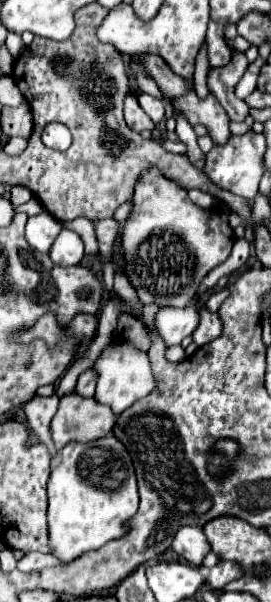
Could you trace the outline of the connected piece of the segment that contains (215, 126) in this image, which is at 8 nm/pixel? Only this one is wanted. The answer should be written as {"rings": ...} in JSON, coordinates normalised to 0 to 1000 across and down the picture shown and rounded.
{"rings":[[[690,150],[675,159],[638,166],[646,186],[675,189],[705,209],[749,206],[801,243],[830,243],[852,229],[845,216],[845,193],[808,166],[771,153],[764,163],[734,163],[720,150]]]}

